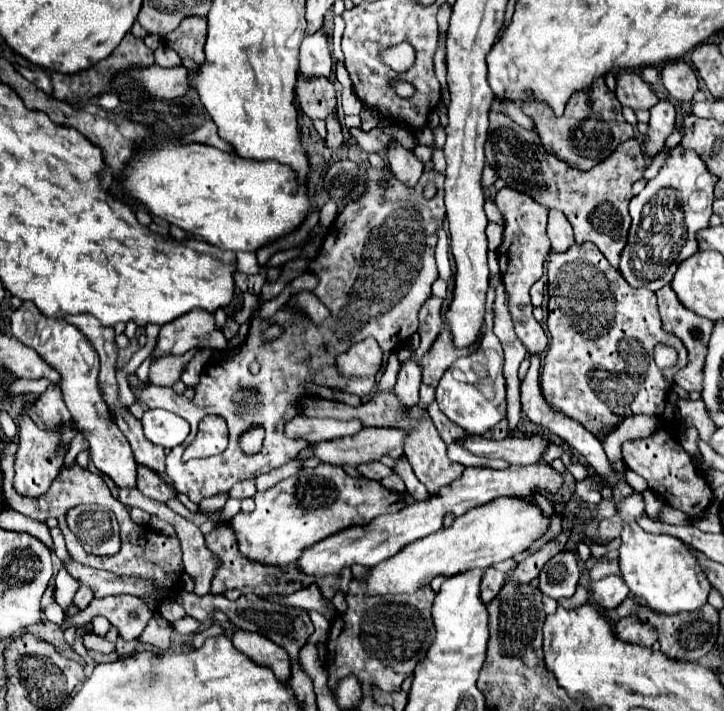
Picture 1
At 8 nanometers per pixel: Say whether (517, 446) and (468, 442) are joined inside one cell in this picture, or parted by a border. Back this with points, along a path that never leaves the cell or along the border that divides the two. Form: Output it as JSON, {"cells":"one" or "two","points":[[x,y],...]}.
{"cells":"one","points":[[492,447]]}

